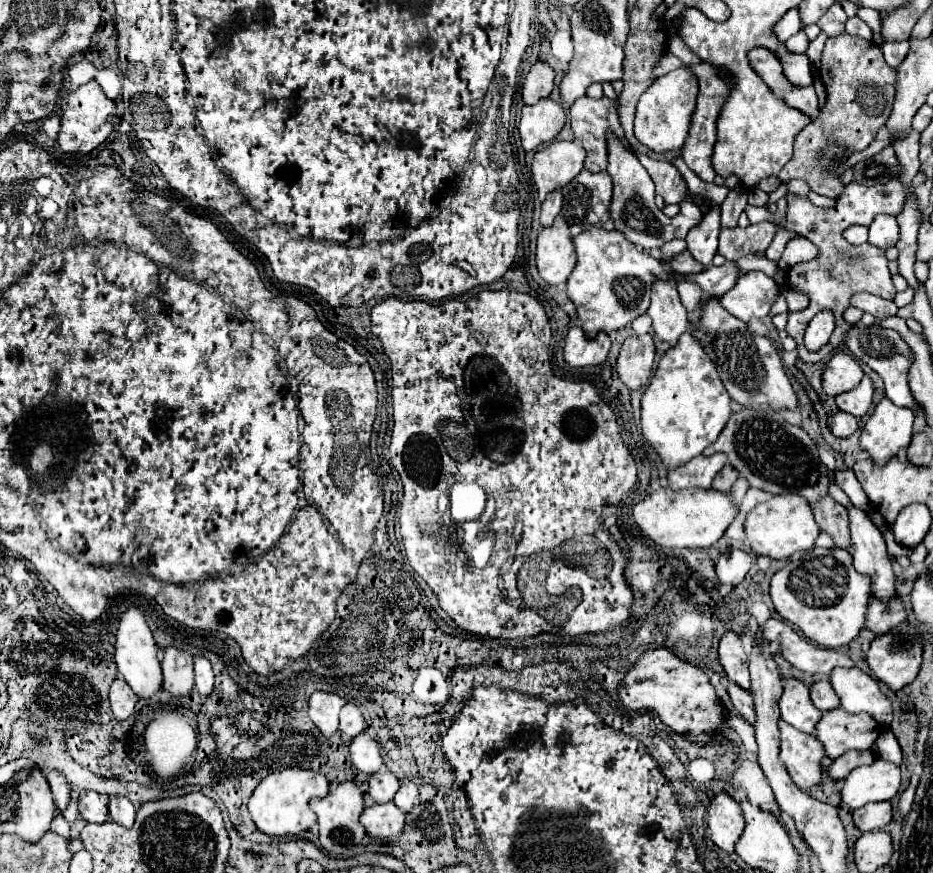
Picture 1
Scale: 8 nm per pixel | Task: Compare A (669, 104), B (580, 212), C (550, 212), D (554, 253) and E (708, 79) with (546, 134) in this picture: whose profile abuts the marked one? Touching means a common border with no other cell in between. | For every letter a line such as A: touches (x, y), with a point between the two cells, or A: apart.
A: apart
B: apart
C: apart
D: apart
E: apart

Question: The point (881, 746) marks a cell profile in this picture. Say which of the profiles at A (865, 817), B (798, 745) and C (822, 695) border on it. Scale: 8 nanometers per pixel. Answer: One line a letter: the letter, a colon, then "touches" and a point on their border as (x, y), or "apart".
A: apart
B: apart
C: apart

